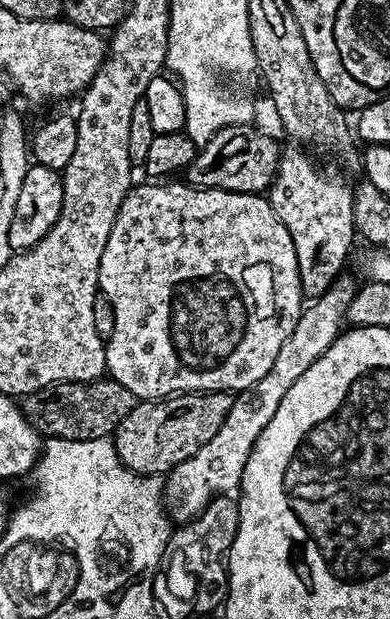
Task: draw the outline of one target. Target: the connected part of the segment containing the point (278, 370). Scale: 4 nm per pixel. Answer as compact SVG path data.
M342 275L331 283L331 287L322 297L306 304L301 317L295 323L295 331L291 331L291 335L287 335L287 343L283 343L283 347L279 347L279 355L275 355L275 363L271 363L271 371L267 371L267 375L263 375L263 379L259 379L259 383L255 383L251 388L240 390L234 396L233 406L227 419L223 419L223 427L219 427L219 431L215 431L213 438L203 447L199 447L199 451L195 451L195 455L191 459L187 459L169 470L163 481L163 504L166 514L174 522L188 523L200 517L206 509L210 508L211 502L214 500L212 497L216 493L225 493L228 489L236 490L240 486L245 464L259 435L265 430L267 423L271 423L275 411L279 411L279 403L283 403L287 391L291 391L291 387L295 387L295 379L299 379L299 375L303 375L303 371L307 371L307 367L311 367L311 363L318 361L331 347L331 343L337 340L346 324L347 307L357 291L358 286L353 285L352 279L348 275Z

